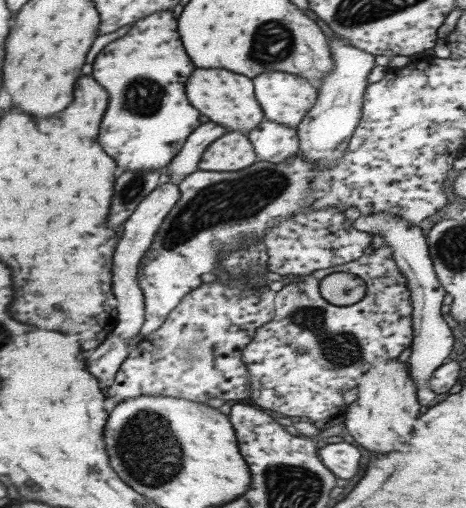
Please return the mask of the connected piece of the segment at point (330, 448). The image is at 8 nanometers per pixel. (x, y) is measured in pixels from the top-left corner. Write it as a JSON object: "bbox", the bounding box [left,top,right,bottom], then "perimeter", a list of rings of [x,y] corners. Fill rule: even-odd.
{"bbox":[317,441,359,479],"perimeter":[[[345,441],[319,445],[317,455],[319,461],[339,479],[351,479],[359,469],[359,451]]]}

